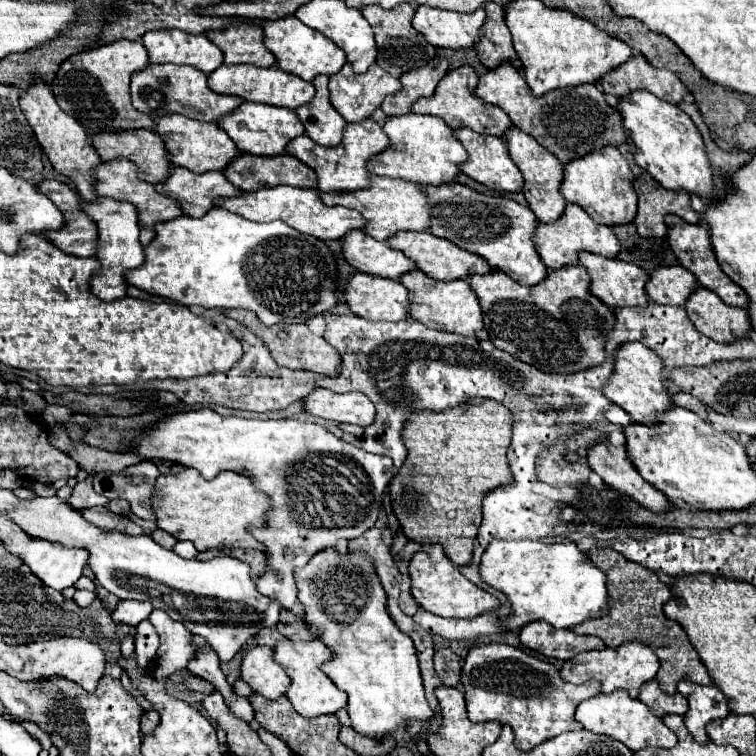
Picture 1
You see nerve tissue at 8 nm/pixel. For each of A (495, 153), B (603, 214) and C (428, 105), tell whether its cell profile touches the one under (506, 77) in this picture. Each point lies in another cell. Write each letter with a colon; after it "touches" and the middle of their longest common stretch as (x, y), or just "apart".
A: apart
B: touches (590, 152)
C: touches (491, 103)

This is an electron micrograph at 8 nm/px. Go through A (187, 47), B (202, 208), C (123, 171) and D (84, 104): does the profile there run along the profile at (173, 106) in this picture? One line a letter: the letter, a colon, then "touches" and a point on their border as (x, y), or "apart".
A: touches (182, 64)
B: apart
C: apart
D: touches (130, 94)

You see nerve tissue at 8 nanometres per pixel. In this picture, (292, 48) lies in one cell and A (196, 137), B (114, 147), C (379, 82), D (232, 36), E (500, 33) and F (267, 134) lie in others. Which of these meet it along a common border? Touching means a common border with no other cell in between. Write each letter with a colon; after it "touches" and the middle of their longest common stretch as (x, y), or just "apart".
A: apart
B: apart
C: touches (339, 71)
D: touches (267, 47)
E: apart
F: apart

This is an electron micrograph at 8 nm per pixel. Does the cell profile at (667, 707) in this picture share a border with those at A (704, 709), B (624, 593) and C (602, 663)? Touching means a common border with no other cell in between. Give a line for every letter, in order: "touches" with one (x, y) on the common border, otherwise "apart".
A: touches (686, 699)
B: touches (664, 690)
C: touches (643, 684)

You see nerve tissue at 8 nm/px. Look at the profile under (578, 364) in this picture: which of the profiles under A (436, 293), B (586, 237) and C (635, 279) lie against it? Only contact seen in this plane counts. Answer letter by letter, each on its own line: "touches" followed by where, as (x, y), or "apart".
A: touches (479, 302)
B: touches (564, 266)
C: touches (591, 292)

